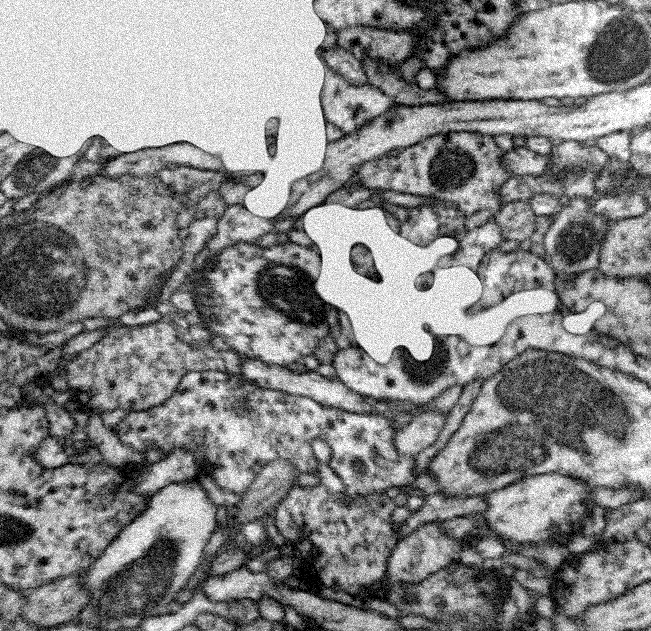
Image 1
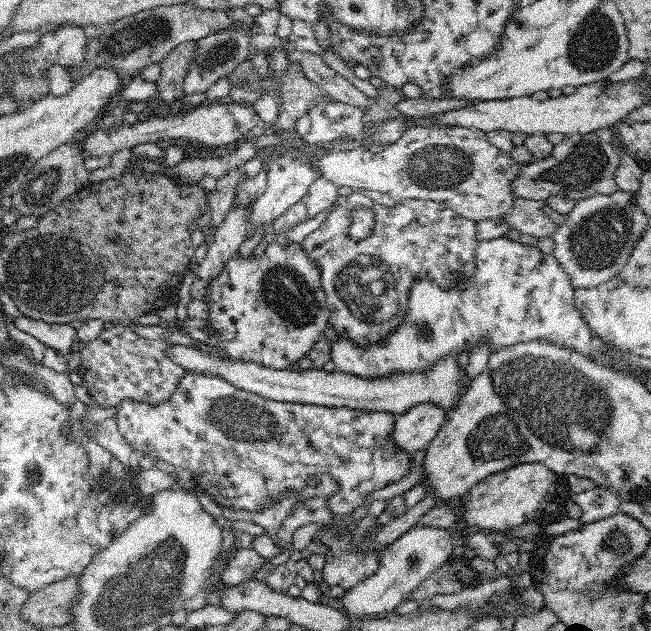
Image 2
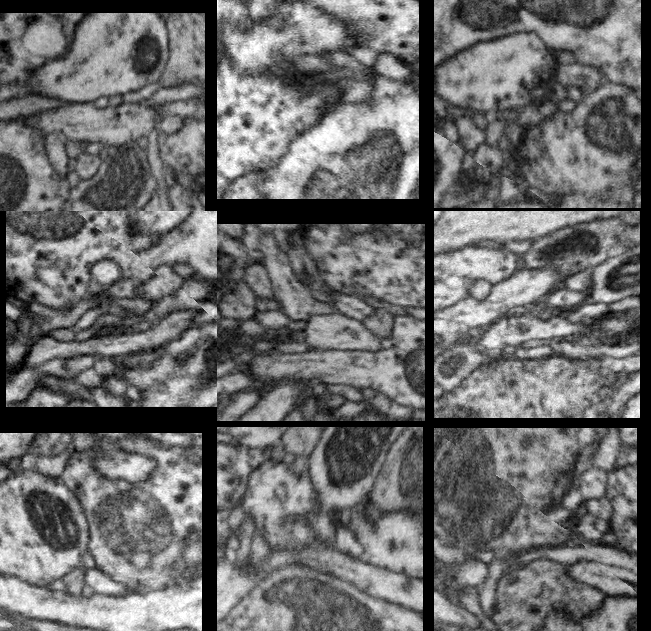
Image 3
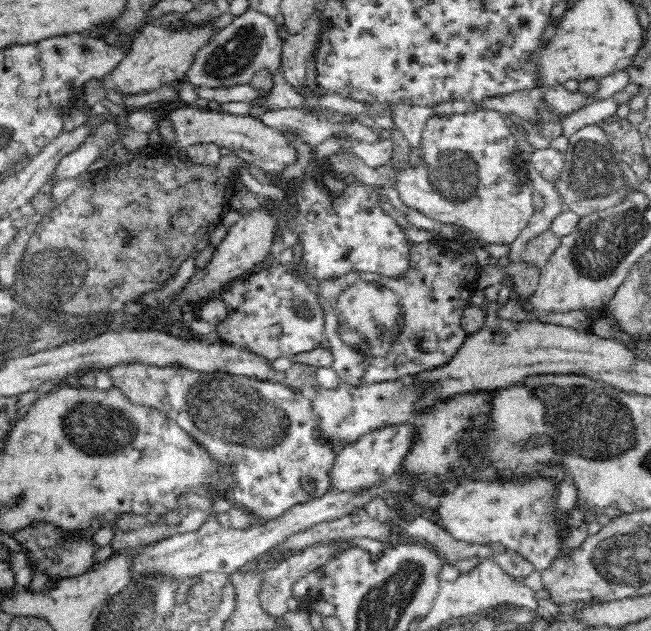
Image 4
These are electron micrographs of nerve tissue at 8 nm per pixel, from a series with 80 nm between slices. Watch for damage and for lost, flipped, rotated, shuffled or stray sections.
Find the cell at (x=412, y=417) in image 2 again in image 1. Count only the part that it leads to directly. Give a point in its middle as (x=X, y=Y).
(x=422, y=433)

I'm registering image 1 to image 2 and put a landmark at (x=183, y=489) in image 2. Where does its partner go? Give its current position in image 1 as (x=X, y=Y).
(x=181, y=482)

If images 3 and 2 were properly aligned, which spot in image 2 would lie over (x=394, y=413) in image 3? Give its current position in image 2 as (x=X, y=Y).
(x=395, y=207)

